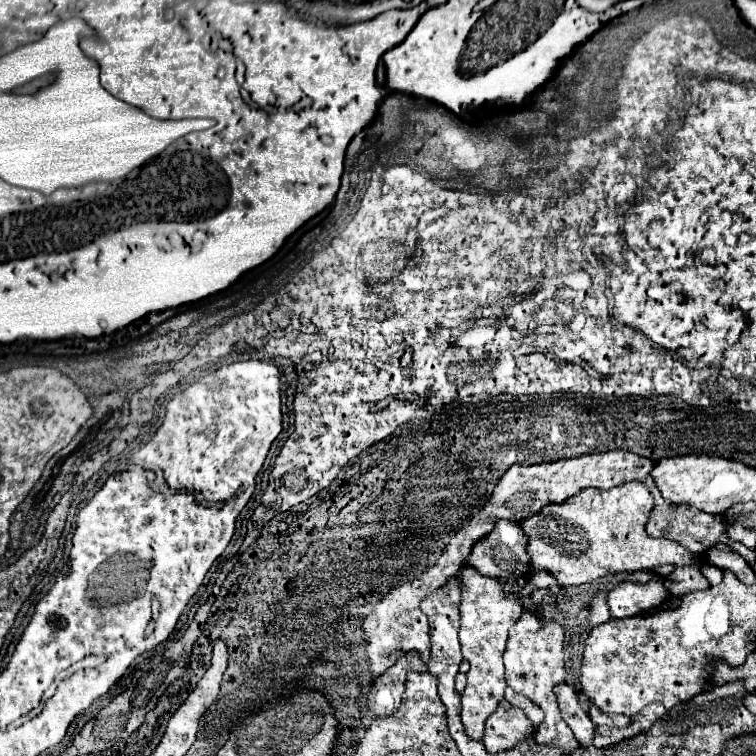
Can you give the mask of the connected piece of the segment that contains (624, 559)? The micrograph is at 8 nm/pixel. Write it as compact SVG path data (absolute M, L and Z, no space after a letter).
M627 482L609 490L585 488L579 496L567 500L567 504L551 504L539 516L521 522L531 544L533 570L545 570L553 574L559 586L581 586L595 578L617 574L649 570L661 578L667 578L675 566L703 566L705 558L693 554L687 548L663 538L653 538L647 534L645 524L655 502L645 484Z

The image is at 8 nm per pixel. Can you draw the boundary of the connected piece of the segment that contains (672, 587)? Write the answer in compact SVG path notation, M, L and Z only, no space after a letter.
M675 568L675 572L665 580L665 588L675 596L683 596L705 590L710 584L701 574L700 568Z

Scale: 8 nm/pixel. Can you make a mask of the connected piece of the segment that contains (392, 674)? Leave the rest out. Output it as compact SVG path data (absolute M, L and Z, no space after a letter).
M409 652L397 660L393 668L381 674L373 684L373 694L369 694L369 710L375 716L385 716L395 712L399 706L399 696L405 690L405 678L409 670L427 670L427 664L421 660L417 652Z

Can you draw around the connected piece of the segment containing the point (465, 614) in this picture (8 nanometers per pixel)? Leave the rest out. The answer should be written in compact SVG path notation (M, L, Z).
M465 564L457 576L461 580L461 630L459 640L463 648L463 656L469 660L471 670L467 672L467 688L465 694L461 694L461 720L465 726L465 732L481 740L485 730L487 716L497 708L497 704L503 700L507 682L505 682L505 666L503 666L503 652L507 644L507 632L509 628L521 618L523 608L519 602L509 600L503 592L503 586L495 578L487 578L479 574L473 566Z

